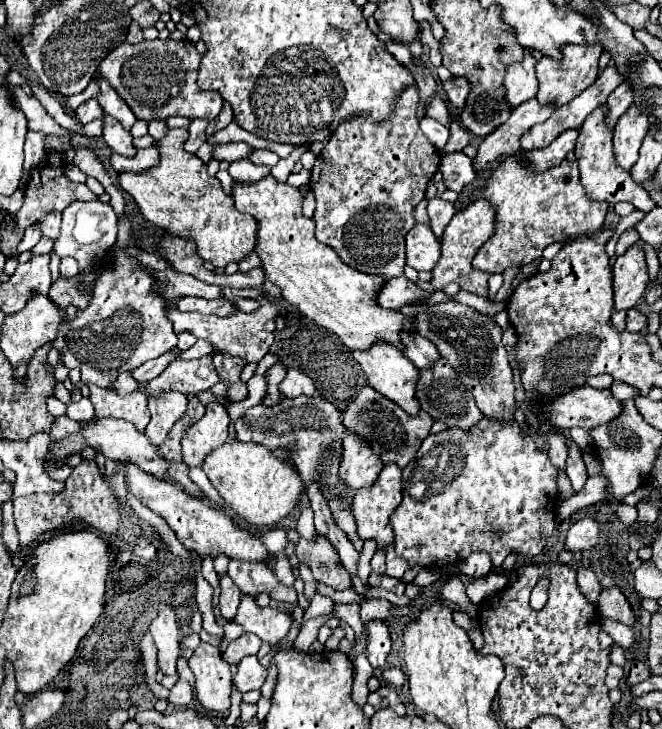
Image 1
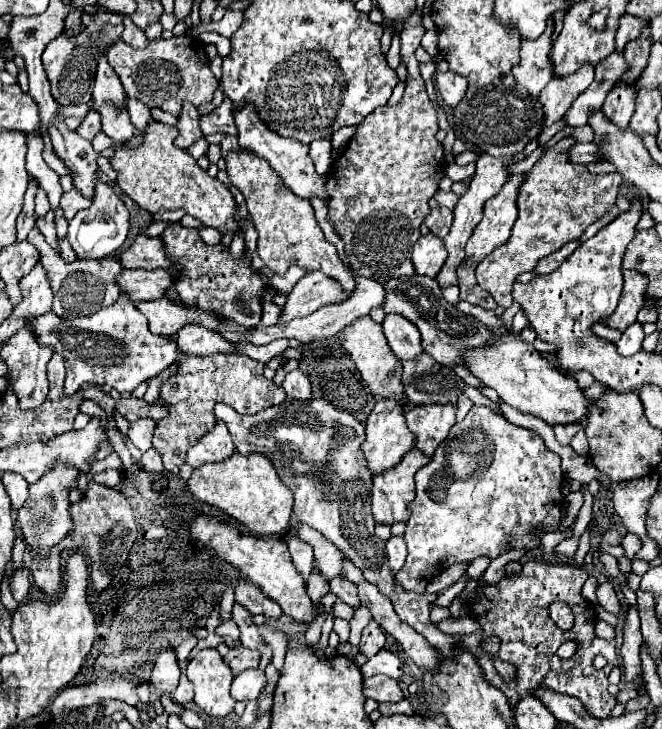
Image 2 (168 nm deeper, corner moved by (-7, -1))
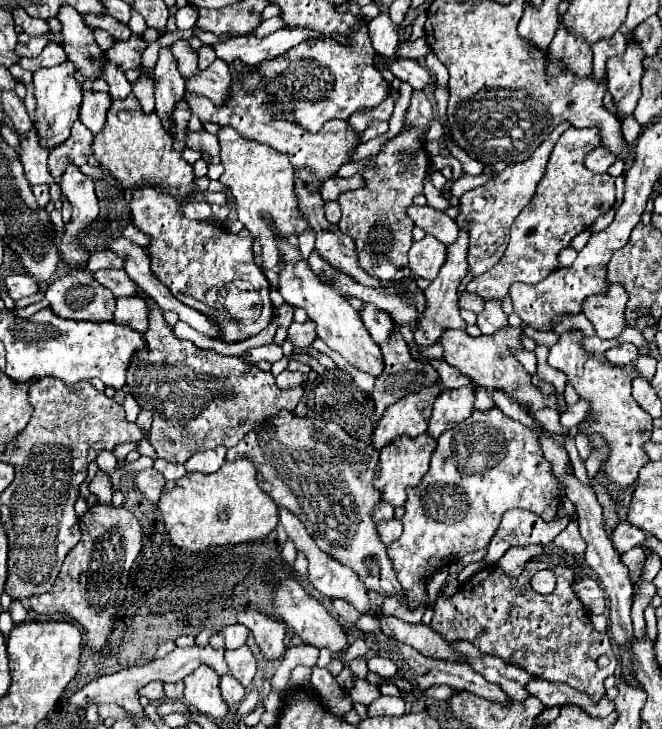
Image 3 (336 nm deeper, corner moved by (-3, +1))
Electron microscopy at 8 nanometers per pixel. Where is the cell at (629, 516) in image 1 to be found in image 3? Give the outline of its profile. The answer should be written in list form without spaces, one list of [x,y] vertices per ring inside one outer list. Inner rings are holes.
[[[637,545],[635,549],[625,551],[625,553],[621,555],[621,561],[631,569],[631,571],[629,571],[629,577],[631,577],[631,581],[635,583],[635,581],[637,581],[637,577],[641,575],[643,561],[645,561],[645,551],[643,551],[643,547],[641,547],[641,545]]]

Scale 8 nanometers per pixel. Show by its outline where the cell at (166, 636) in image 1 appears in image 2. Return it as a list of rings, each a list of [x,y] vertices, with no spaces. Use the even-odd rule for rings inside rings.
[[[167,649],[165,653],[159,655],[159,659],[153,667],[151,685],[161,689],[163,693],[171,695],[175,691],[175,687],[179,685],[179,675],[181,675],[181,669],[179,669],[179,663],[175,659],[175,651]]]

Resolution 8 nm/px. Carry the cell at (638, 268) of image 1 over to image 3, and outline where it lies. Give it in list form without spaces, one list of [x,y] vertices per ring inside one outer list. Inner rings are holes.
[[[613,283],[605,295],[587,297],[583,303],[583,313],[593,323],[595,333],[601,339],[619,337],[619,333],[627,327],[625,323],[625,305],[627,305],[627,291],[623,285]]]

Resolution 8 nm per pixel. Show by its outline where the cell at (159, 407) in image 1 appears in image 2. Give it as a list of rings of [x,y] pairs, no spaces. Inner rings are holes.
[[[149,449],[143,453],[141,457],[141,465],[145,471],[151,471],[151,473],[161,473],[163,471],[163,463],[161,463],[161,455],[155,451],[155,449]]]

